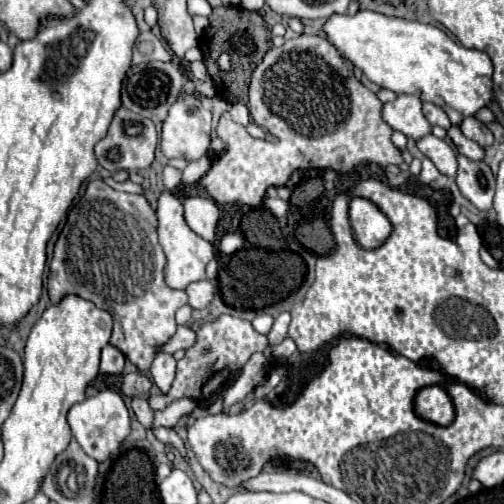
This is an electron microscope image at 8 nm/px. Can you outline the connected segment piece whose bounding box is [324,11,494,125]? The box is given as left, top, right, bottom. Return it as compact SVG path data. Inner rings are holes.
M358 11L354 17L332 15L324 31L342 57L362 69L372 83L392 89L396 95L420 95L422 101L444 109L452 125L460 125L464 117L474 117L494 101L490 57L484 51L466 49L434 25Z

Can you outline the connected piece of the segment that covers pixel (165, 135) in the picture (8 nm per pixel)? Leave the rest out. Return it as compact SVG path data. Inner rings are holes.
M182 93L162 125L162 153L168 159L182 157L188 161L204 157L210 145L210 125L212 113L208 107Z

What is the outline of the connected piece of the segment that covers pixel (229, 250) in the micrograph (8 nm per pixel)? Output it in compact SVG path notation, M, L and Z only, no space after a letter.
M226 233L220 240L219 251L227 256L243 248L244 240L238 233Z

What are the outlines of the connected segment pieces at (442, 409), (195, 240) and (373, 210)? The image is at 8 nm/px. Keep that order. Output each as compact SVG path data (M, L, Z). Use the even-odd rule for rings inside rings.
M424 387L416 395L416 411L422 419L436 425L452 423L452 401L444 387Z
M164 189L158 197L158 237L160 237L160 245L164 249L164 255L168 259L166 265L166 283L174 289L186 289L188 283L206 279L206 265L208 261L214 257L214 249L212 243L208 243L206 239L202 239L200 235L196 235L186 219L184 219L184 205L180 201L180 197L176 197L170 189Z
M354 197L350 201L350 225L354 239L364 249L380 247L392 231L388 217L372 201L360 197Z

